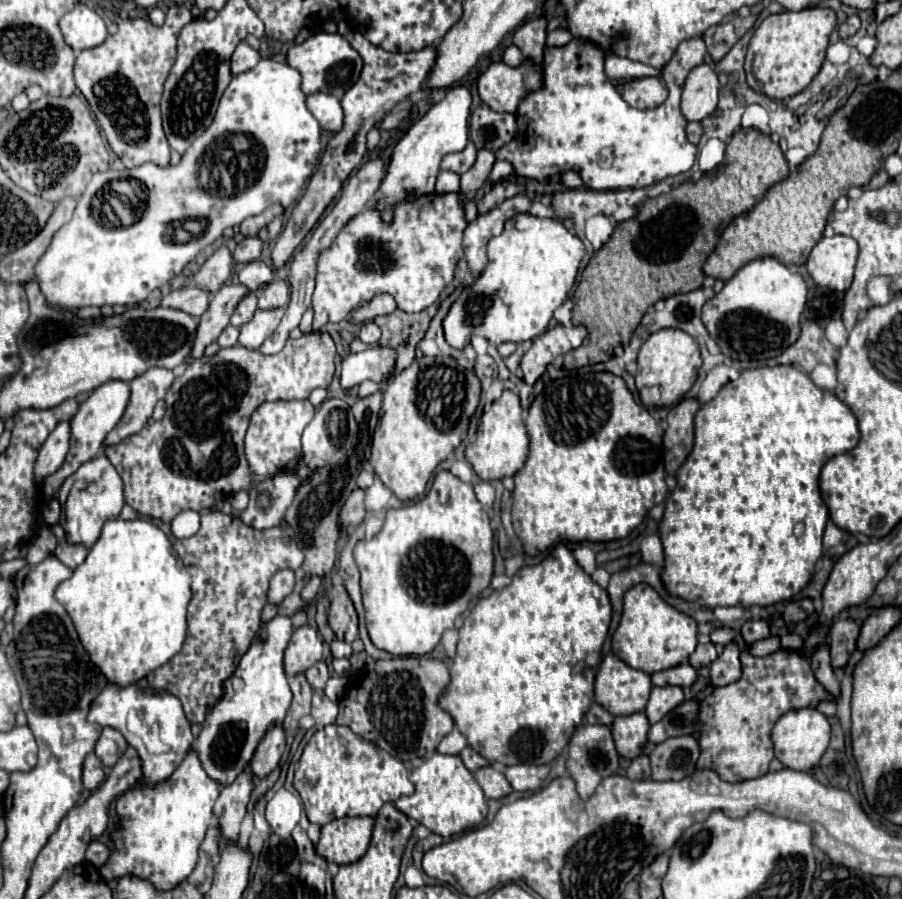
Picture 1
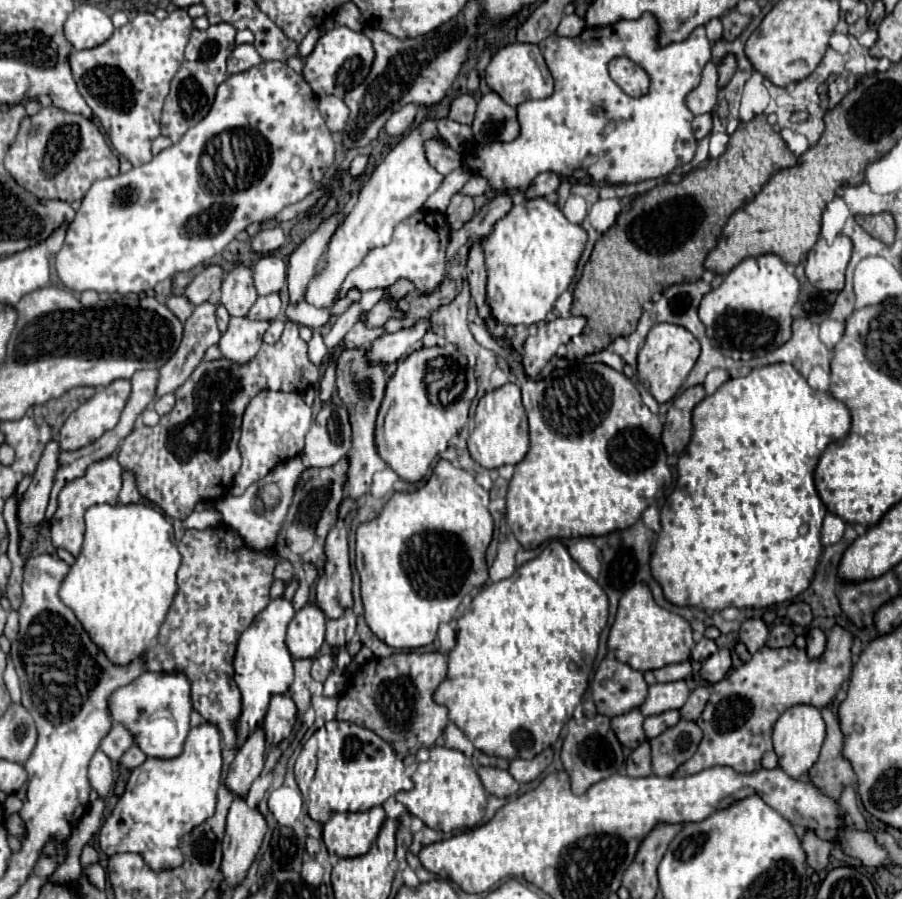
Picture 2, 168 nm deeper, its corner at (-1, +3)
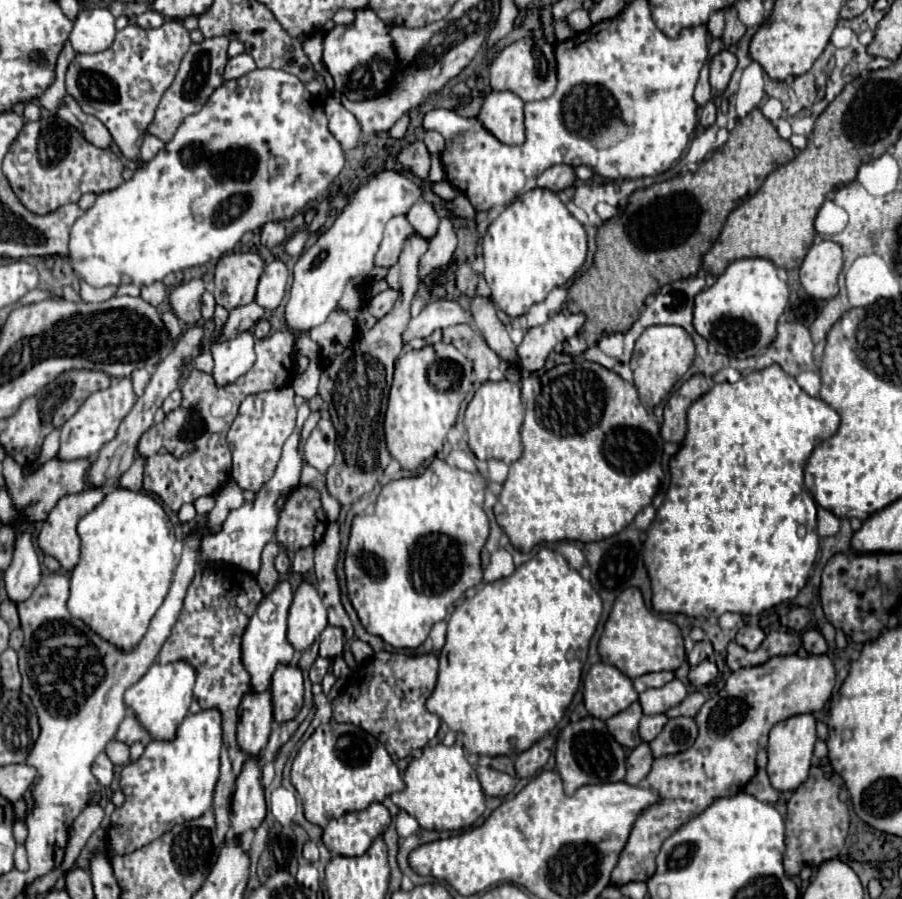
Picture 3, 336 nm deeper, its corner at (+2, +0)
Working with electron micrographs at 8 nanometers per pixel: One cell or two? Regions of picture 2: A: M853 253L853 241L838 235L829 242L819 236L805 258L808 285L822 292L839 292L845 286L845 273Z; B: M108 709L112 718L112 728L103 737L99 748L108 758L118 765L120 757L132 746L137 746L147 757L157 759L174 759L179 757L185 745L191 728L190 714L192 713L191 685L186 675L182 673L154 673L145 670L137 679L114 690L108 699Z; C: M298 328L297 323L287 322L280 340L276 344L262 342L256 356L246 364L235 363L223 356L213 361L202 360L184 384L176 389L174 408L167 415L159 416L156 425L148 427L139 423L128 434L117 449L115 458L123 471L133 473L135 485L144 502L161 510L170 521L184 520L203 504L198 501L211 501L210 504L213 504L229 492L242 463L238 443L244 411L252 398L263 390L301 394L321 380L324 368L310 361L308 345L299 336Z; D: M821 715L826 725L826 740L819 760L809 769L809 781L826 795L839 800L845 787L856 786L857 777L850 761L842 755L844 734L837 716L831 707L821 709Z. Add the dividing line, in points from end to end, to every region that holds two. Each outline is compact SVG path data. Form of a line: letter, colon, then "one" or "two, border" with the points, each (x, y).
A: one
B: two, border (113, 722), (119, 722), (132, 735), (135, 745)
C: one
D: one

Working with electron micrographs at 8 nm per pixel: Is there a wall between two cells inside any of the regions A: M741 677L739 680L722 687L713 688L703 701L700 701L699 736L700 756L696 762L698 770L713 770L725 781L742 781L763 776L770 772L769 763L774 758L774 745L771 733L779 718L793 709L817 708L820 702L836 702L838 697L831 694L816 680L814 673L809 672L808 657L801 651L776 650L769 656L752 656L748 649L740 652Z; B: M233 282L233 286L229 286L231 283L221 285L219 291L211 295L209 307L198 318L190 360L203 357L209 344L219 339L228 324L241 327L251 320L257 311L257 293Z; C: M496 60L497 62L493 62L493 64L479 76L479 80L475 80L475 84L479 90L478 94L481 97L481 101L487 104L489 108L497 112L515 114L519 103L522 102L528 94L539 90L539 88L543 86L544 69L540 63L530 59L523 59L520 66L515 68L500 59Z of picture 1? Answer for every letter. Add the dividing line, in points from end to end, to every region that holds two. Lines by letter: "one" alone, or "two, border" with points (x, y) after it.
A: one
B: two, border (249, 291), (234, 307), (229, 317), (230, 323)
C: one

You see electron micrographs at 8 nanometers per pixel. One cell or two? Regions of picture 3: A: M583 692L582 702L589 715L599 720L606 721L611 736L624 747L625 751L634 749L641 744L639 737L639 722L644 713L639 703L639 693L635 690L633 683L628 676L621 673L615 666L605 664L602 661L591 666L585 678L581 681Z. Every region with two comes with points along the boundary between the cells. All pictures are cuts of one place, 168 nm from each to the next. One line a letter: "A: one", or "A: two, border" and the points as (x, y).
A: two, border (637, 700), (612, 715), (606, 721)

